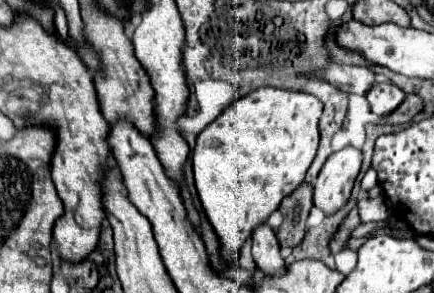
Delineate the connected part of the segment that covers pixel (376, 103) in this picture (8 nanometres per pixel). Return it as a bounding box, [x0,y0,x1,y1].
[365,82,405,116]

